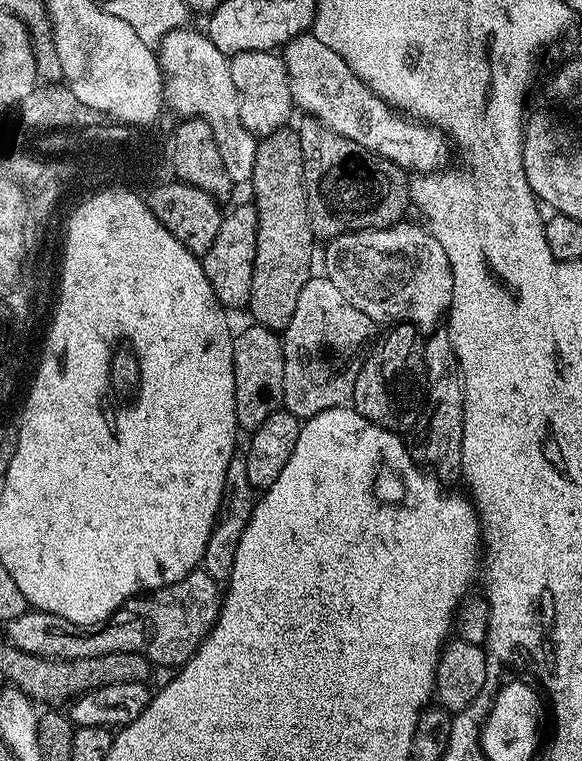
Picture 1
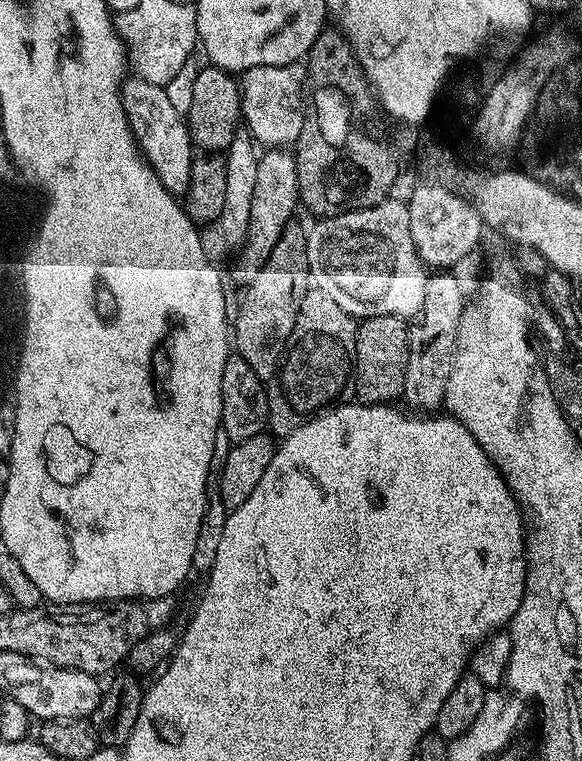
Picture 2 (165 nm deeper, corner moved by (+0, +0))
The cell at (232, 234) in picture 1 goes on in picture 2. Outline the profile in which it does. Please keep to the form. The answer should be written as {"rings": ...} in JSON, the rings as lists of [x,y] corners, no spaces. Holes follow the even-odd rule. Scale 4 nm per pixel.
{"rings":[[[268,148],[265,153],[258,162],[258,182],[254,182],[254,202],[250,202],[248,237],[239,249],[240,257],[232,268],[232,280],[240,284],[239,286],[247,286],[254,282],[254,278],[258,278],[258,270],[266,266],[266,258],[270,258],[278,238],[282,238],[282,230],[286,230],[286,226],[293,223],[295,216],[292,215],[300,204],[295,155],[284,148]]]}

